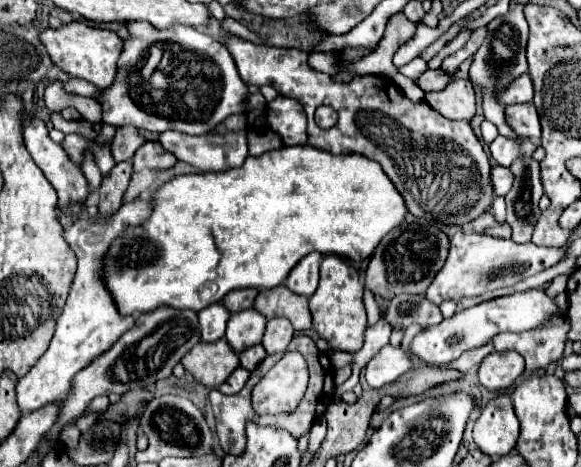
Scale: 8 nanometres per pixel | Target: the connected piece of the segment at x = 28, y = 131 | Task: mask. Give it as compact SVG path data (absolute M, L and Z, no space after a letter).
M33 117L29 121L29 125L25 125L23 129L23 139L25 139L25 147L29 151L29 155L33 157L33 161L39 165L39 169L45 173L45 177L49 179L49 183L55 187L57 195L59 195L59 205L73 205L73 203L85 203L89 197L89 183L85 181L85 175L81 173L81 167L75 165L69 155L65 153L65 149L57 143L51 141L45 123L39 117Z

